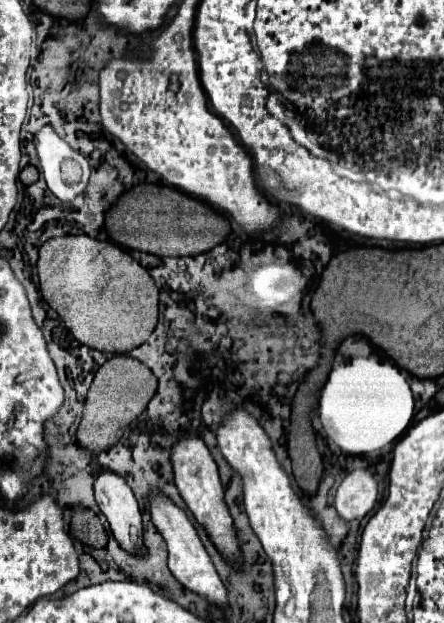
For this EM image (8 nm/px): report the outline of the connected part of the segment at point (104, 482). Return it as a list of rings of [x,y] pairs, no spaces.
[[[102,471],[94,481],[94,495],[100,511],[110,521],[112,533],[118,543],[124,549],[134,547],[130,533],[142,533],[142,515],[138,501],[126,481],[114,471]]]

